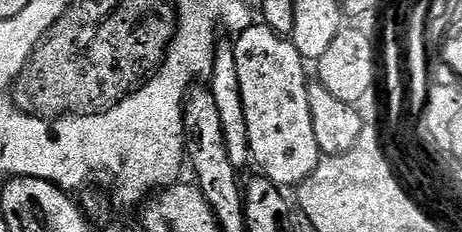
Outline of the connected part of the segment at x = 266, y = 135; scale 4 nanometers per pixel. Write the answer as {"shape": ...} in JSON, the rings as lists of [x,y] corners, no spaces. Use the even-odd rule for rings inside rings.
{"shape":[[[263,21],[253,22],[234,39],[234,61],[238,63],[238,89],[242,95],[242,109],[246,111],[246,137],[252,154],[251,162],[260,166],[259,174],[281,189],[299,188],[301,183],[318,169],[321,153],[314,138],[314,120],[310,118],[308,84],[310,76],[304,72],[306,60],[298,53],[291,38],[274,33]]]}

